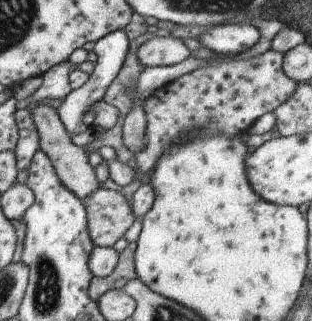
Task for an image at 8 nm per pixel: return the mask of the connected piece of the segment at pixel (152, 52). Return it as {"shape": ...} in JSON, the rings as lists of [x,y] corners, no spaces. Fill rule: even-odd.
{"shape":[[[152,38],[137,50],[137,57],[145,67],[174,65],[189,57],[188,47],[180,38]]]}

